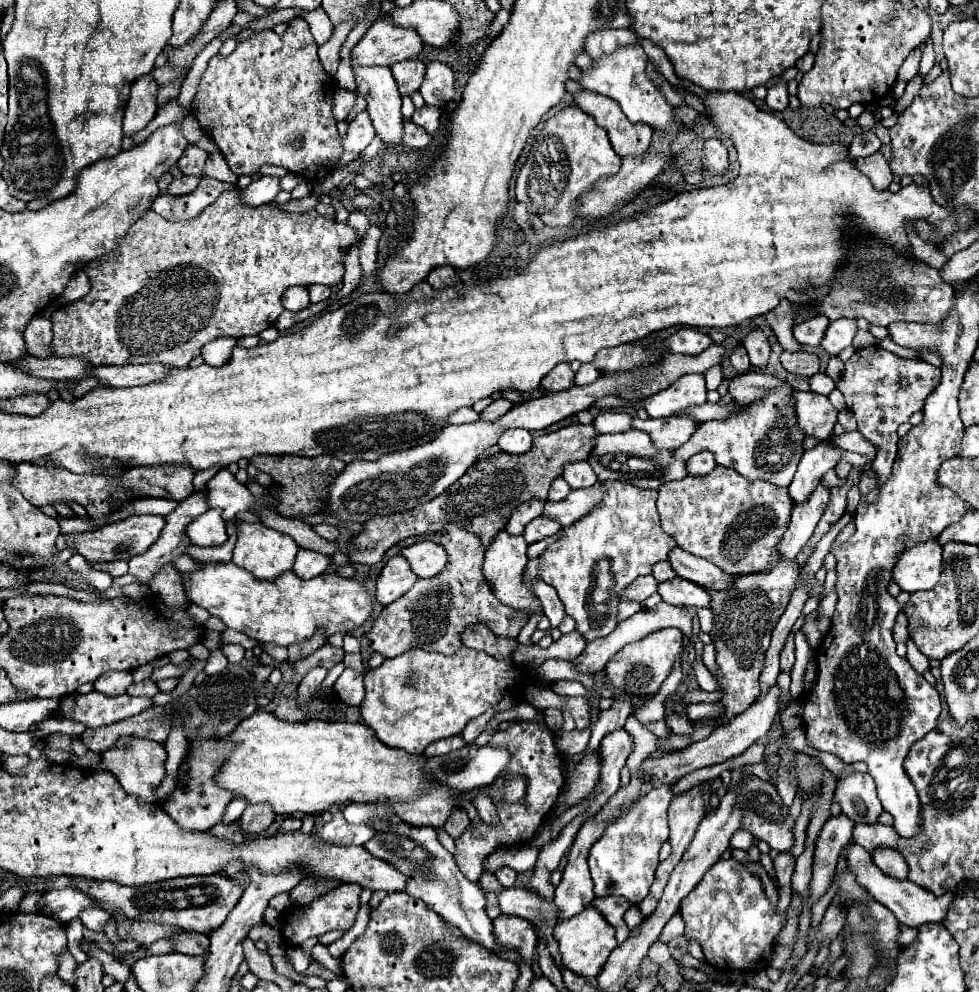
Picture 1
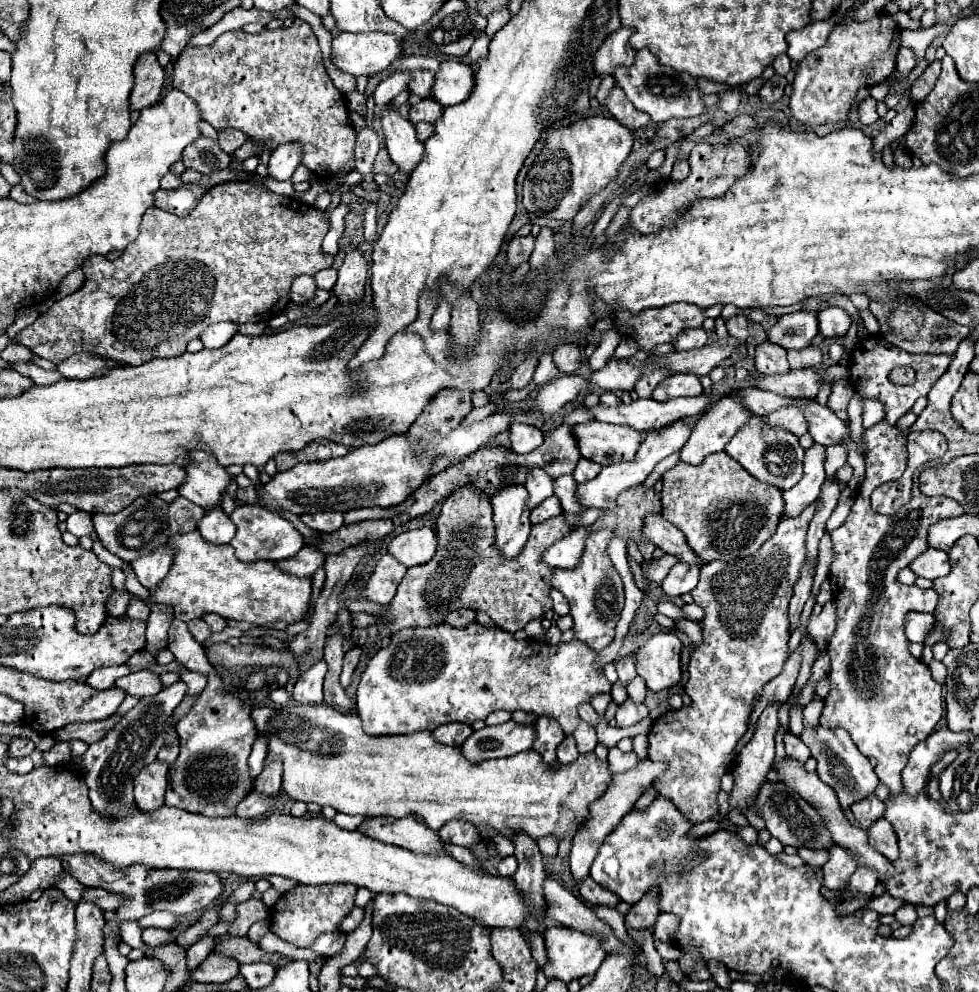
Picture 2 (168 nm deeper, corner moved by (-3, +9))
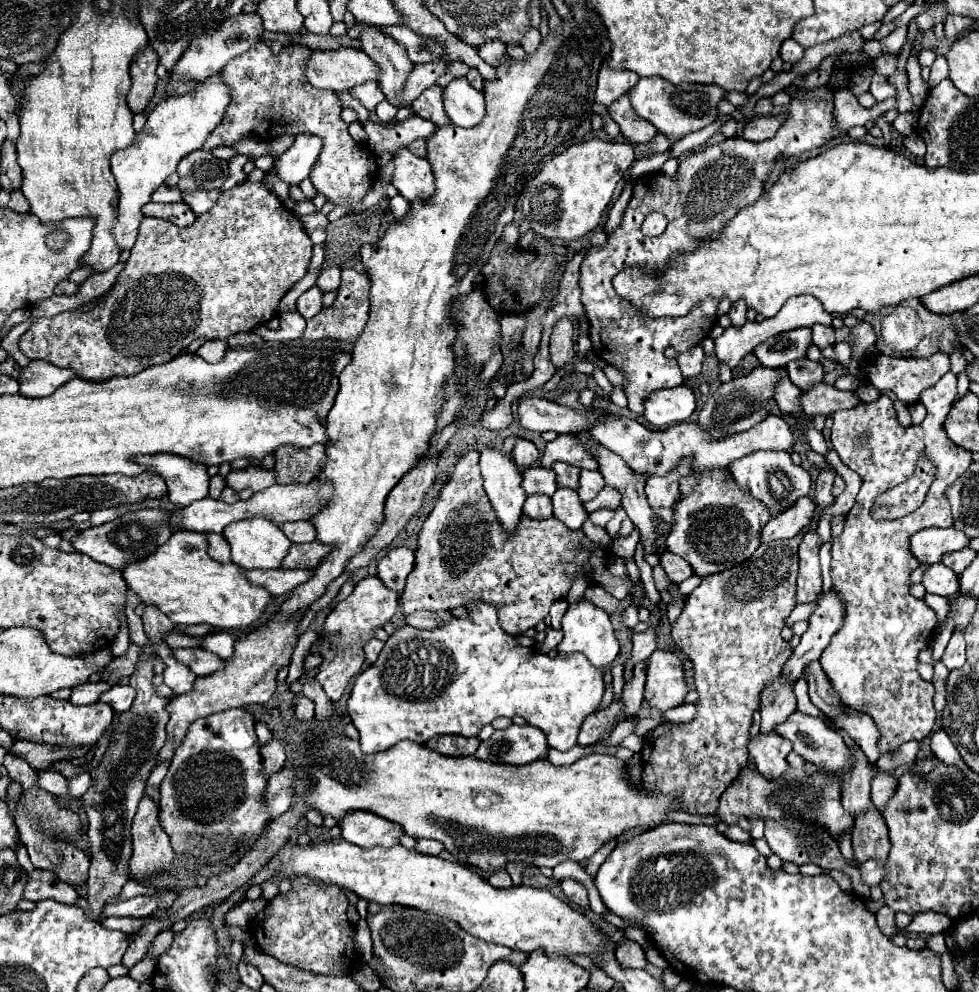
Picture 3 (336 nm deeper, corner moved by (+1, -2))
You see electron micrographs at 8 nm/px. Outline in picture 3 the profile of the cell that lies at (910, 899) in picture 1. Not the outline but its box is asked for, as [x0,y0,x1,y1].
[748,732,792,779]

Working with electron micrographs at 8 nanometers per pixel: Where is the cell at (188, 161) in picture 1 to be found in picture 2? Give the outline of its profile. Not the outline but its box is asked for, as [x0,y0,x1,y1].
[182,136,230,174]

